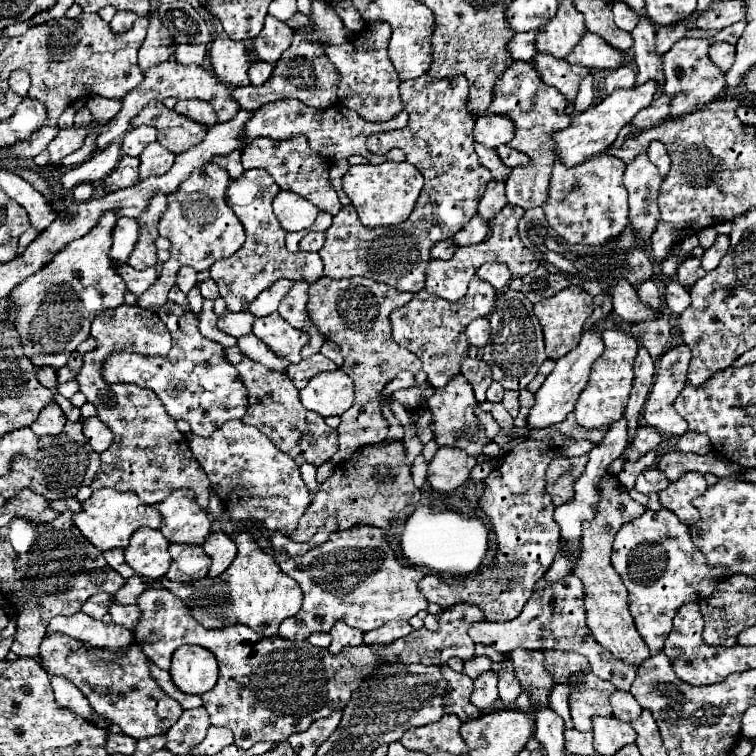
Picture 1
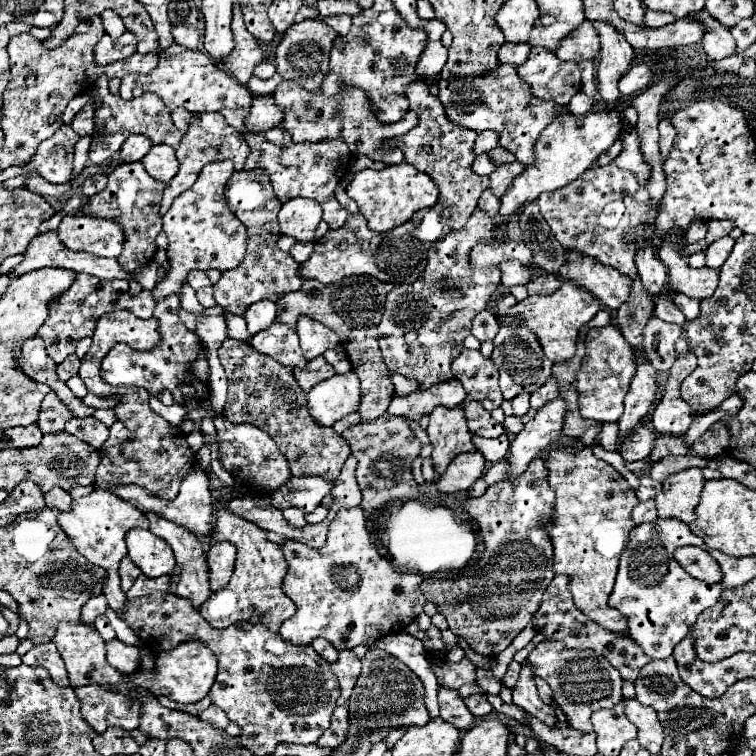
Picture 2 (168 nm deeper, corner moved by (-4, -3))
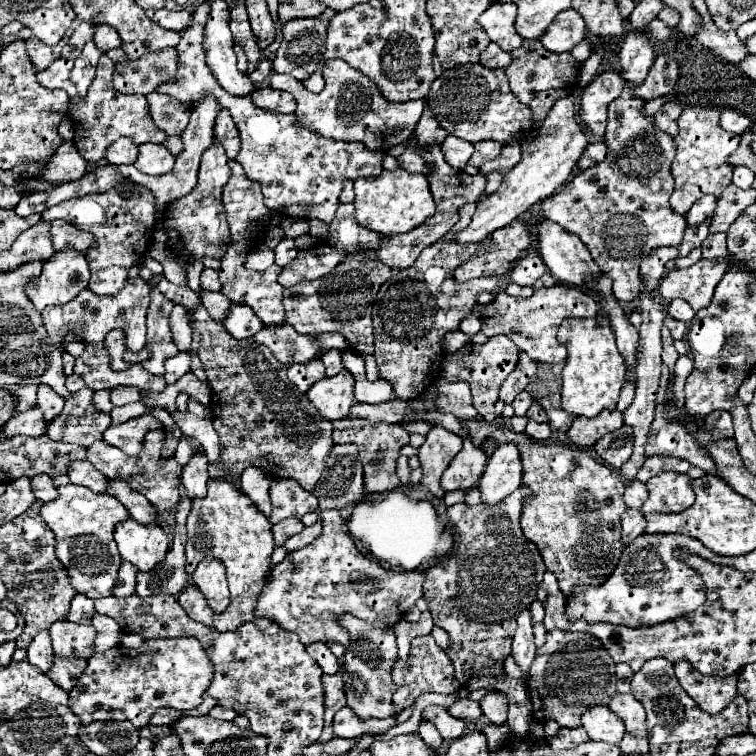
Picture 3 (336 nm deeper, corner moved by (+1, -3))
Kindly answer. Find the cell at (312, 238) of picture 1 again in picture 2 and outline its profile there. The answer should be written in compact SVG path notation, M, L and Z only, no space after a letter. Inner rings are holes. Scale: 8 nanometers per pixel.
M295 243L289 253L291 253L291 257L293 257L297 263L303 263L303 261L307 261L307 257L311 255L311 249L313 249L313 243Z

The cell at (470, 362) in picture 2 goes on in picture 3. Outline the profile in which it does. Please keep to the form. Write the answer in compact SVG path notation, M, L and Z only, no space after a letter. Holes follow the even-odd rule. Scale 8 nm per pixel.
M498 335L498 337L492 337L486 345L468 343L460 351L446 355L442 361L440 373L442 373L442 379L446 379L446 381L466 381L472 389L472 399L474 399L476 411L486 421L494 421L496 419L494 403L498 399L498 389L500 389L502 381L508 377L508 373L514 369L516 361L518 361L518 347L508 337Z

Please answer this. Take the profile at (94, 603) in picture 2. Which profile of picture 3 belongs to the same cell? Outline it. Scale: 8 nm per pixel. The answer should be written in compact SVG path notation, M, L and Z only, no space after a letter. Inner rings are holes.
M76 595L72 599L70 605L70 613L68 613L68 621L72 623L82 623L82 625L92 625L92 617L94 617L94 599L86 597L86 595Z

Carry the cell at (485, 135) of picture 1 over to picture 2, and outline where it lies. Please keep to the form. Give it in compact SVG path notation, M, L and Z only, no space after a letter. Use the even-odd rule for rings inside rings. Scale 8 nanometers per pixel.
M483 131L483 133L477 133L477 139L475 139L475 145L473 145L473 153L475 155L483 155L487 151L491 151L495 145L499 145L495 133L491 131Z

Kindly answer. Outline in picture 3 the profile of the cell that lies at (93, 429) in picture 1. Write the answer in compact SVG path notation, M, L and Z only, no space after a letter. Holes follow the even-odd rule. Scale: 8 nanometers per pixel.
M142 415L136 419L128 419L122 425L108 427L104 433L104 441L122 449L128 455L138 455L146 431L156 427L162 427L162 423L156 421L152 415Z

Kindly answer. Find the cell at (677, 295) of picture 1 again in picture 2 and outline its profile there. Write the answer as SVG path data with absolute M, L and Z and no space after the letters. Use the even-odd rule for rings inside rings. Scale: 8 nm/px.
M679 293L679 295L675 295L673 303L683 311L683 315L687 317L687 321L691 321L691 319L699 317L699 301L689 299L687 295L681 295L681 293Z

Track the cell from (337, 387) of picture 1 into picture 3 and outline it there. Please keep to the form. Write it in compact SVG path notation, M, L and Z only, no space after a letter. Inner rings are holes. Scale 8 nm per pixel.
M342 369L336 377L316 381L308 389L306 397L328 421L344 419L354 403L354 377L348 369Z

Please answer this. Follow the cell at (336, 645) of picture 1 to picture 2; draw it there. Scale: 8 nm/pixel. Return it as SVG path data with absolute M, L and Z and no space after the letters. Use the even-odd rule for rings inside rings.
M345 649L345 651L339 651L339 661L335 665L331 665L331 671L339 679L339 687L341 687L337 705L343 705L351 697L353 685L361 673L361 661L353 655L353 651Z

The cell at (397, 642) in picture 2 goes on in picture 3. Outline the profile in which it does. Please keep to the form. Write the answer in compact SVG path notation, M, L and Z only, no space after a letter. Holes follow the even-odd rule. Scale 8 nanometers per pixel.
M420 721L418 733L420 733L420 737L422 737L428 745L432 745L432 747L436 747L436 749L442 745L442 737L440 737L438 729L434 729L434 725L430 725L430 723L426 723L426 721Z

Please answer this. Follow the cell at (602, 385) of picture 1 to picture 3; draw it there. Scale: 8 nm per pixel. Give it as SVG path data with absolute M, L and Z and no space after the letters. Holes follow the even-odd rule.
M596 315L592 319L564 319L558 329L558 341L568 349L566 367L562 371L562 409L572 415L596 417L602 409L616 409L620 389L626 381L626 367L620 351L616 349L616 337L606 315Z

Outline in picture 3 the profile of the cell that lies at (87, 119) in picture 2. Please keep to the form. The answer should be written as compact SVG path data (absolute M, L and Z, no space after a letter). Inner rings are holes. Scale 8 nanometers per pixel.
M88 41L82 55L74 61L74 69L72 69L72 75L70 75L70 81L76 85L78 89L78 95L84 99L86 97L86 91L94 79L94 73L96 73L96 63L100 59L102 51L96 47L94 41Z

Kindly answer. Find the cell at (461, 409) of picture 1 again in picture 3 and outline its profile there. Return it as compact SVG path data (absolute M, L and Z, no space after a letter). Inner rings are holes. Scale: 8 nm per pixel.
M432 425L432 429L426 435L426 441L420 447L418 459L424 469L422 485L428 487L428 491L434 497L444 497L444 489L440 487L440 477L460 449L462 449L462 439L456 433L446 431L442 425Z

